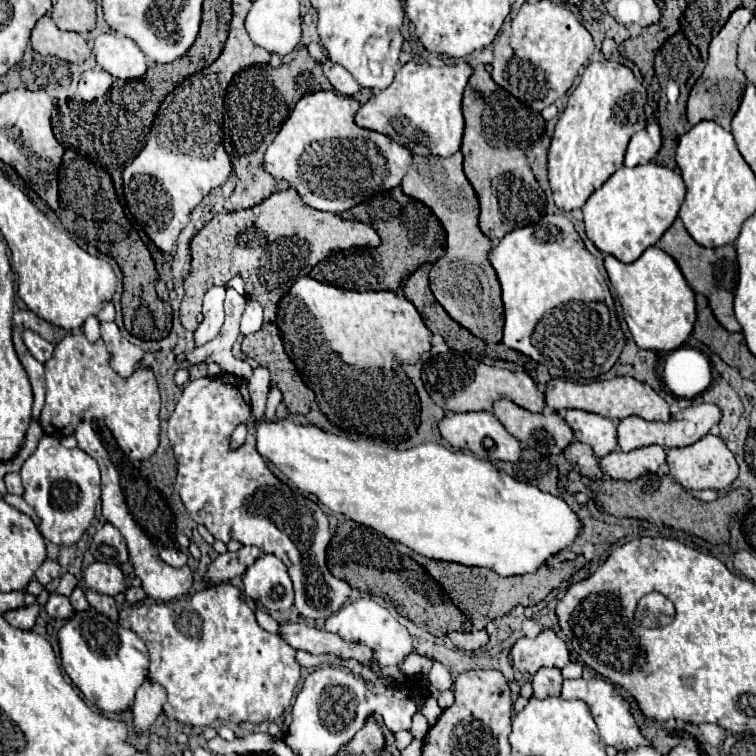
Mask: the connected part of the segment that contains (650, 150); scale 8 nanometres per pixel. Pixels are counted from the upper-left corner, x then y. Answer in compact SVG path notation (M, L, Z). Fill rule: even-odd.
M650 123L642 131L632 135L628 149L626 149L624 165L634 167L634 165L640 165L640 163L648 163L656 157L658 149L660 149L660 125Z

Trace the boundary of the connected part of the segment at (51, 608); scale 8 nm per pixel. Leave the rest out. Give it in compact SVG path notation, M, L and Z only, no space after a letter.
M50 593L50 599L46 603L46 613L54 619L68 619L74 613L74 609L72 609L68 597L58 595L58 593Z

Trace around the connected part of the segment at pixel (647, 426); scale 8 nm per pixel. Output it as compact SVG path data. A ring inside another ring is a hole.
M702 403L702 405L690 405L682 411L676 413L674 419L662 423L662 421L646 421L642 417L626 417L620 421L618 425L618 445L622 451L632 451L632 449L640 449L646 445L660 445L664 449L672 449L672 447L686 447L696 443L698 439L702 439L706 433L710 433L710 429L722 419L722 411L720 407L712 405L712 403Z

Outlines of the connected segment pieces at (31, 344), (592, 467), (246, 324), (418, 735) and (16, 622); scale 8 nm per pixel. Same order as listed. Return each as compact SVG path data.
M24 329L22 337L24 337L24 343L26 343L28 351L30 351L40 363L46 363L46 361L52 357L54 345L48 343L46 339L42 339L38 333L34 333L34 331L30 331L30 329Z
M572 441L566 449L564 449L566 459L576 465L576 469L588 477L588 479L602 479L604 473L600 471L600 459L596 457L596 453L592 451L590 445L580 443L580 441Z
M248 301L240 321L240 331L242 335L250 335L250 333L256 333L260 327L262 327L262 307L256 301Z
M418 711L416 715L414 715L414 719L412 719L412 727L410 727L410 733L414 735L414 739L424 739L424 735L426 735L426 731L430 729L430 725L428 725L428 721L426 721L426 717Z
M34 603L34 605L24 605L24 607L18 607L18 609L6 611L6 613L4 613L4 619L6 619L12 627L32 629L34 623L36 623L36 617L38 617L38 609L40 609L38 603Z

